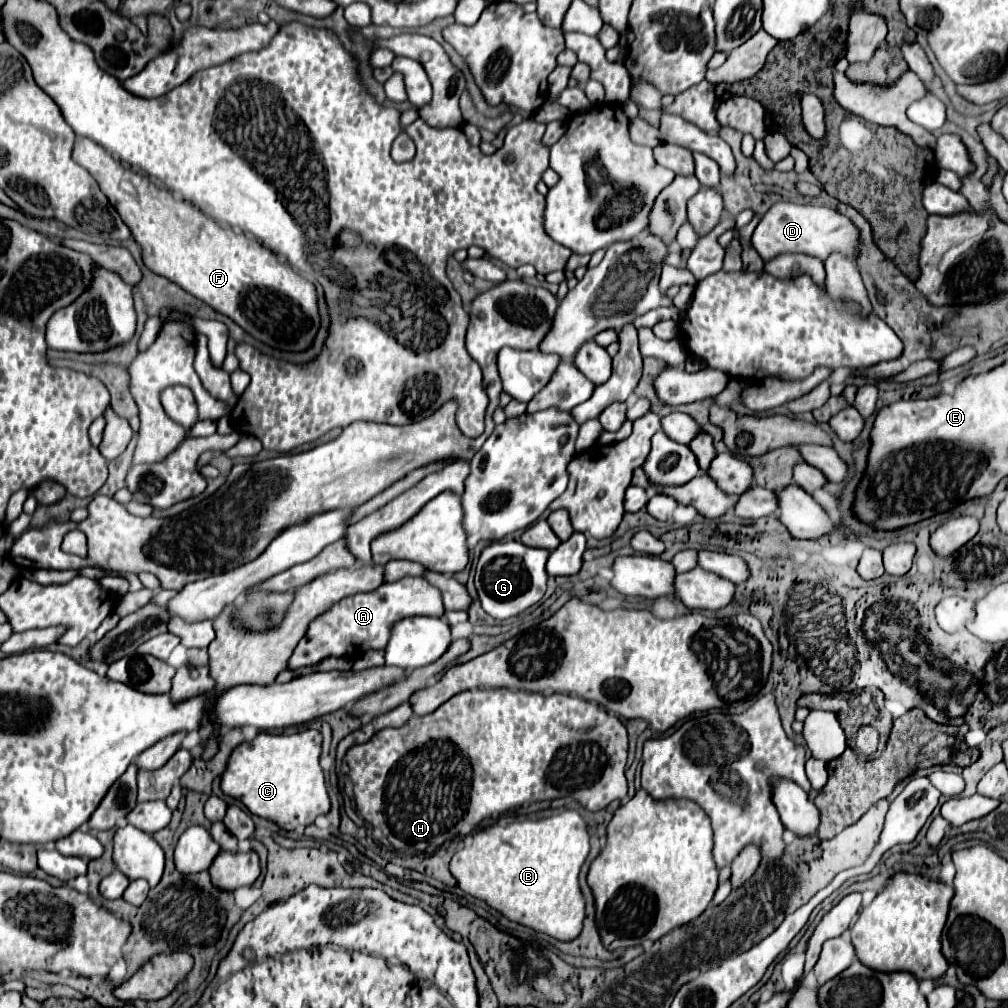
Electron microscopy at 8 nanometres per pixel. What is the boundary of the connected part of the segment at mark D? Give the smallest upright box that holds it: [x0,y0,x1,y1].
[752,201,860,261]

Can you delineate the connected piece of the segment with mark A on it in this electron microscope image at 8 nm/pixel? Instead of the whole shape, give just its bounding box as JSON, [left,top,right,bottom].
[288,577,444,669]

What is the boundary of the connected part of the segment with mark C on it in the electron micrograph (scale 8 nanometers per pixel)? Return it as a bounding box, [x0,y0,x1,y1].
[220,729,330,831]

